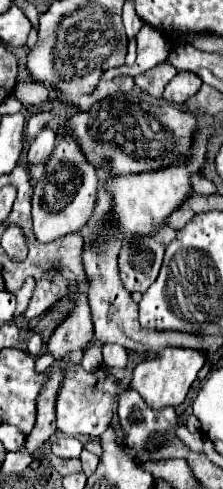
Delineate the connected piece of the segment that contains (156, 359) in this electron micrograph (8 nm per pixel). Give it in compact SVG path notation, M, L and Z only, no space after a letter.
M166 347L164 351L156 353L154 357L144 359L136 369L134 369L134 377L130 387L136 389L142 399L152 407L152 409L162 409L166 405L178 407L180 403L184 403L190 385L196 379L196 373L202 369L202 365L206 363L206 355L204 351L196 351L196 349L180 349L180 347Z

